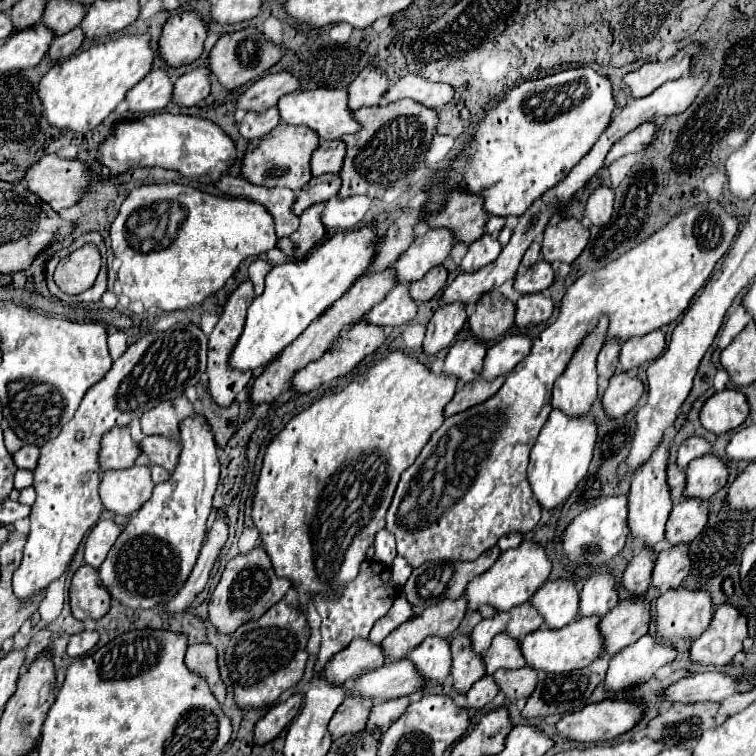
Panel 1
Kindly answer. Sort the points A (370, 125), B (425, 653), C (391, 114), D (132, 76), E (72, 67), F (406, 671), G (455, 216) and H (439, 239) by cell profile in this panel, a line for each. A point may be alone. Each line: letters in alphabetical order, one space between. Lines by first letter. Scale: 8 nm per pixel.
A C
B
D E
F
G
H

